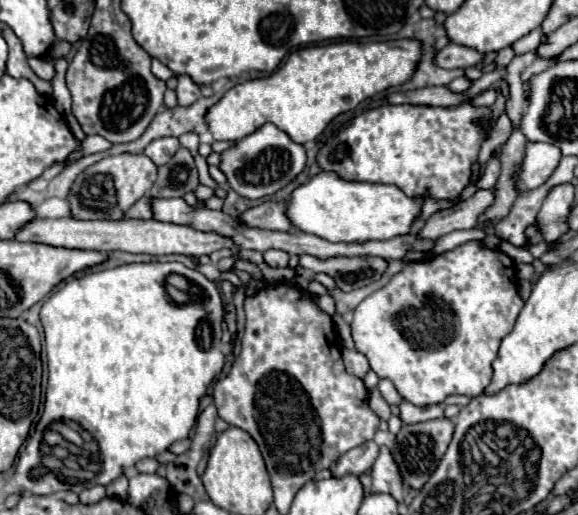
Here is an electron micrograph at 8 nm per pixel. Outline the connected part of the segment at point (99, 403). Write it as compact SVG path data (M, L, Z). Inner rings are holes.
M131 262L67 280L49 300L43 302L39 312L49 358L49 384L43 416L37 422L37 430L25 444L35 446L33 450L39 452L43 428L47 428L51 420L77 420L99 444L102 466L97 474L97 484L105 486L121 476L123 470L133 468L141 458L157 456L175 440L187 438L195 426L201 398L207 394L207 388L215 382L225 364L221 344L221 310L219 288L203 274L195 274L177 262ZM171 272L179 272L189 280L195 280L195 284L205 290L207 300L175 304L165 288L155 288L155 284L165 286L165 278Z

